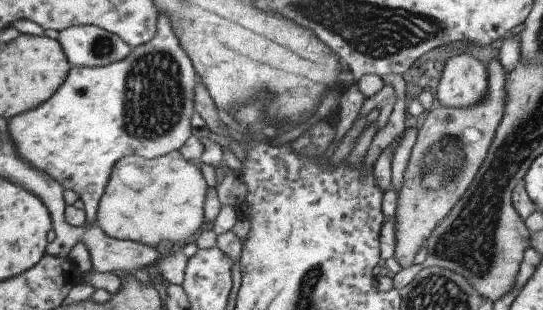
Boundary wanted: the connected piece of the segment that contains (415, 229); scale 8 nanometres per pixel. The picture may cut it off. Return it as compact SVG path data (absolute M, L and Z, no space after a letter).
M498 58L487 62L486 74L485 96L477 104L465 108L438 106L427 112L417 132L417 140L403 172L403 184L399 188L401 192L397 196L393 217L395 252L392 257L401 268L411 266L417 250L425 245L433 228L461 199L485 159L503 116L507 98L505 84L508 83L507 72L502 69Z

